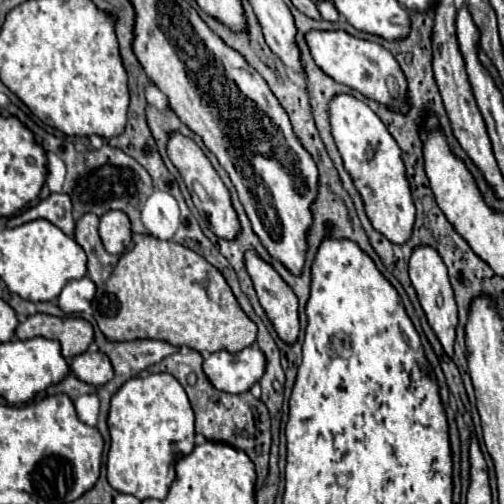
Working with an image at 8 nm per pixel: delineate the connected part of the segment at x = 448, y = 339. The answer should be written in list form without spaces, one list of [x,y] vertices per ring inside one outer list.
[[[418,245],[412,251],[412,257],[410,257],[410,279],[412,279],[412,285],[414,285],[416,293],[418,293],[420,305],[424,309],[426,317],[428,317],[430,327],[434,329],[436,337],[440,339],[446,355],[452,357],[454,355],[452,347],[454,347],[454,337],[456,337],[458,313],[456,313],[456,301],[454,301],[454,293],[452,293],[452,287],[450,287],[450,281],[448,281],[446,265],[444,265],[442,257],[438,255],[438,251],[434,251],[434,247]]]

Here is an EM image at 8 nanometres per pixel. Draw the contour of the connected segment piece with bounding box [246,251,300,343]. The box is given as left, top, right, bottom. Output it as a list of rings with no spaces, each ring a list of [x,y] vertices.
[[[246,251],[246,271],[252,277],[260,305],[272,321],[278,337],[286,343],[294,343],[300,331],[298,299],[294,291],[278,271],[260,255],[254,255],[254,251]]]

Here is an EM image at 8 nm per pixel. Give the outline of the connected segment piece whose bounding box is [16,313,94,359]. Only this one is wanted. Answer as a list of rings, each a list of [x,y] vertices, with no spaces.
[[[36,313],[18,325],[16,337],[54,339],[62,345],[62,355],[66,359],[72,359],[90,347],[90,343],[94,341],[94,329],[92,323],[88,323],[82,317],[54,317]]]

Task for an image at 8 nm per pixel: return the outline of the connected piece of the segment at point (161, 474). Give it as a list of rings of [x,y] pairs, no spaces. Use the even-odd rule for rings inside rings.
[[[154,373],[146,377],[128,379],[112,397],[108,427],[112,435],[108,461],[106,461],[108,483],[118,493],[134,495],[140,501],[150,497],[164,499],[168,495],[170,483],[176,479],[176,473],[174,473],[176,459],[190,455],[190,451],[194,449],[194,411],[182,385],[170,373]]]

